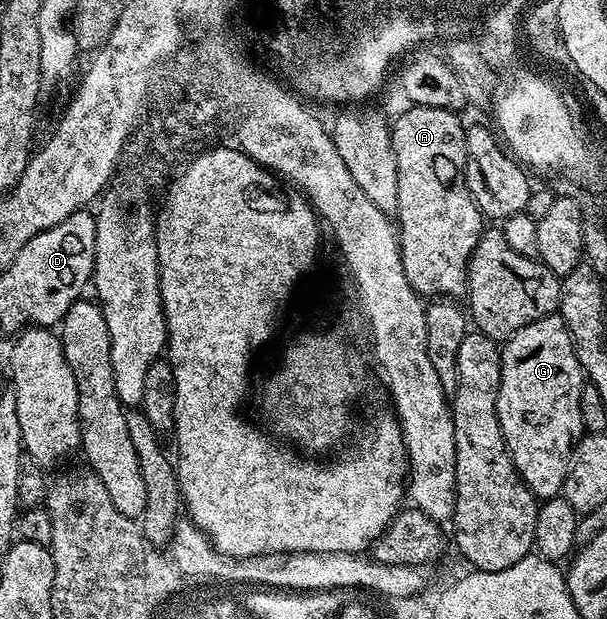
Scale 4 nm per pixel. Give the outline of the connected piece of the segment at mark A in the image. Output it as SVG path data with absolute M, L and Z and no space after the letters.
M415 105L407 108L409 111L404 111L397 117L396 123L391 124L392 147L394 157L396 158L397 173L398 173L398 228L400 239L400 253L402 265L405 266L406 278L412 286L413 290L421 297L460 297L465 294L468 285L468 262L474 253L474 249L480 240L480 234L486 230L485 216L480 214L480 210L476 208L476 203L472 199L472 194L468 188L468 182L464 176L466 169L466 141L464 133L466 130L465 124L460 124L455 114L446 109L430 109L429 107L418 107Z

